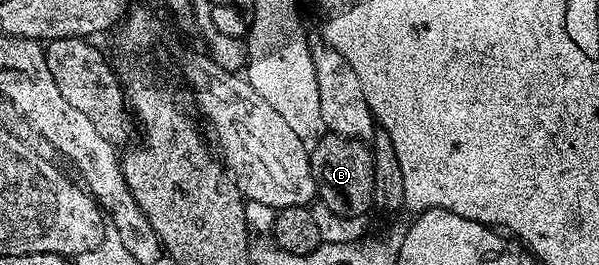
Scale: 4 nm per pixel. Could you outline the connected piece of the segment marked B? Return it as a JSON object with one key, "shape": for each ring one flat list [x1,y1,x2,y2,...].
{"shape":[[334,135,322,136,317,143,309,149,309,166,317,184,319,201,341,217,357,217,368,209,372,210,375,191,372,148,364,140]]}

